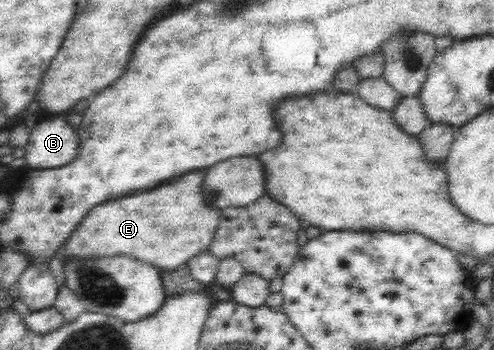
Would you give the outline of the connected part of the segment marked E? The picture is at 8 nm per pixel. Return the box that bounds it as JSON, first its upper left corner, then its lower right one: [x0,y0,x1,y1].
[61,170,219,270]

